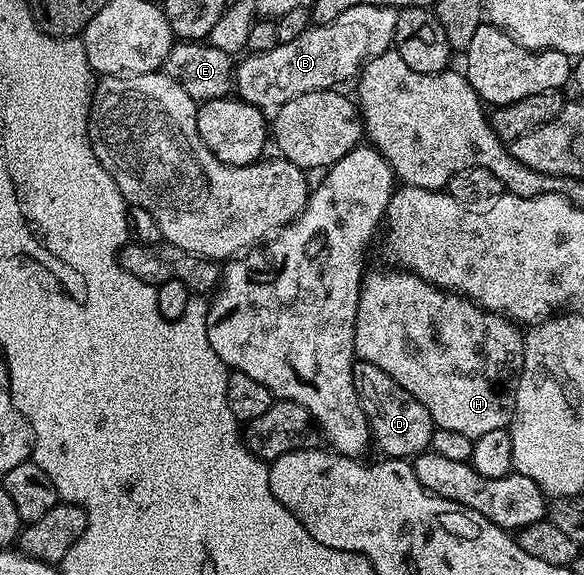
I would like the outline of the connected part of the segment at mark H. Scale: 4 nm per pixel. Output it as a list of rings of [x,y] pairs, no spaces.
[[[390,269],[391,271],[368,270],[363,277],[363,287],[359,291],[359,304],[357,305],[357,321],[355,322],[355,354],[359,359],[369,361],[369,365],[377,365],[377,369],[385,369],[397,385],[409,389],[425,409],[429,409],[429,417],[433,417],[438,429],[453,429],[453,433],[465,433],[465,437],[477,440],[485,433],[493,433],[493,429],[504,429],[513,418],[515,405],[515,385],[519,382],[519,371],[523,368],[523,349],[525,335],[522,330],[511,320],[492,311],[486,311],[484,307],[478,307],[470,299],[455,294],[454,291],[444,291],[431,283],[426,283],[421,277],[412,275],[411,272],[402,269]]]

